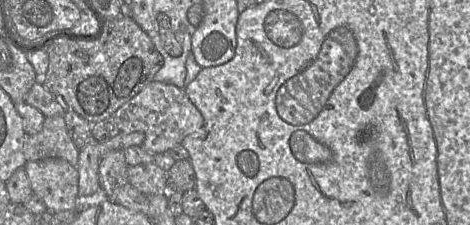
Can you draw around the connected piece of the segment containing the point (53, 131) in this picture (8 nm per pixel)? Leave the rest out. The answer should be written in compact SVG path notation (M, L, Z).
M64 115L45 117L40 132L26 135L24 155L27 161L60 158L77 167L79 149L69 135Z

